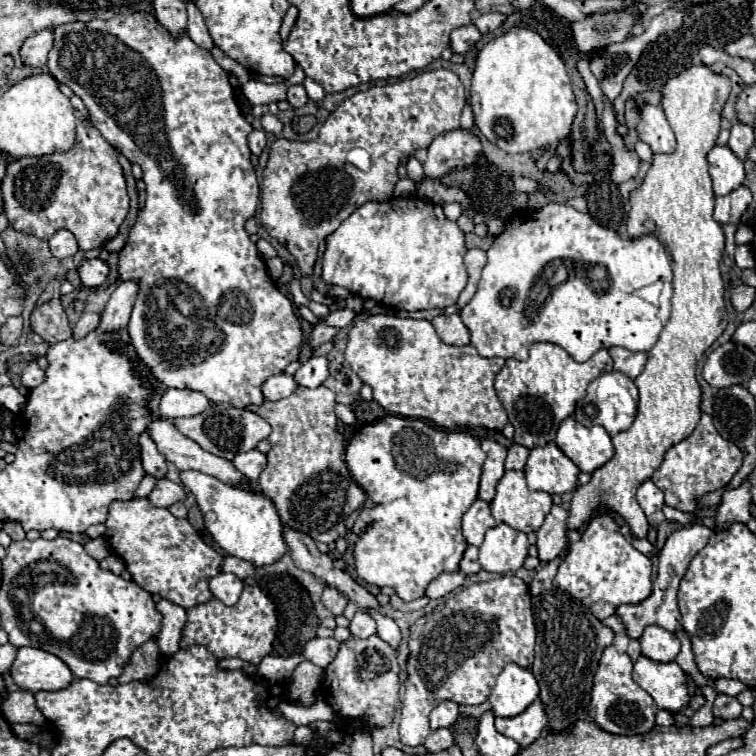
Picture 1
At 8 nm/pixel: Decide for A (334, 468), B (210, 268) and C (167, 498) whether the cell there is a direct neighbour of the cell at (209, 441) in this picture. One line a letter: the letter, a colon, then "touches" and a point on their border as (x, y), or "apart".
A: touches (263, 419)
B: touches (230, 405)
C: apart

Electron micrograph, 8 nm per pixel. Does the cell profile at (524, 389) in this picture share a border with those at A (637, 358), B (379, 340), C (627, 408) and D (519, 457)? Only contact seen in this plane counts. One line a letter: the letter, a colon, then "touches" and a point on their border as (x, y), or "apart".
A: touches (611, 358)
B: touches (497, 394)
C: touches (587, 388)
D: touches (522, 445)

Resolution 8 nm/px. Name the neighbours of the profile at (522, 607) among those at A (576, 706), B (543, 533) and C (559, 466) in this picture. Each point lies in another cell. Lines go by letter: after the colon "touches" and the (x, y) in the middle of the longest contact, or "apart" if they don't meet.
A: touches (534, 624)
B: apart
C: apart

